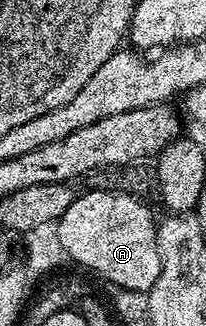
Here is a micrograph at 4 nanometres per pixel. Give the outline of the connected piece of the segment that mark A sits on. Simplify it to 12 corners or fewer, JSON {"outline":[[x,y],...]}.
{"outline":[[76,195],[61,244],[108,285],[150,293],[163,269],[140,197]]}

